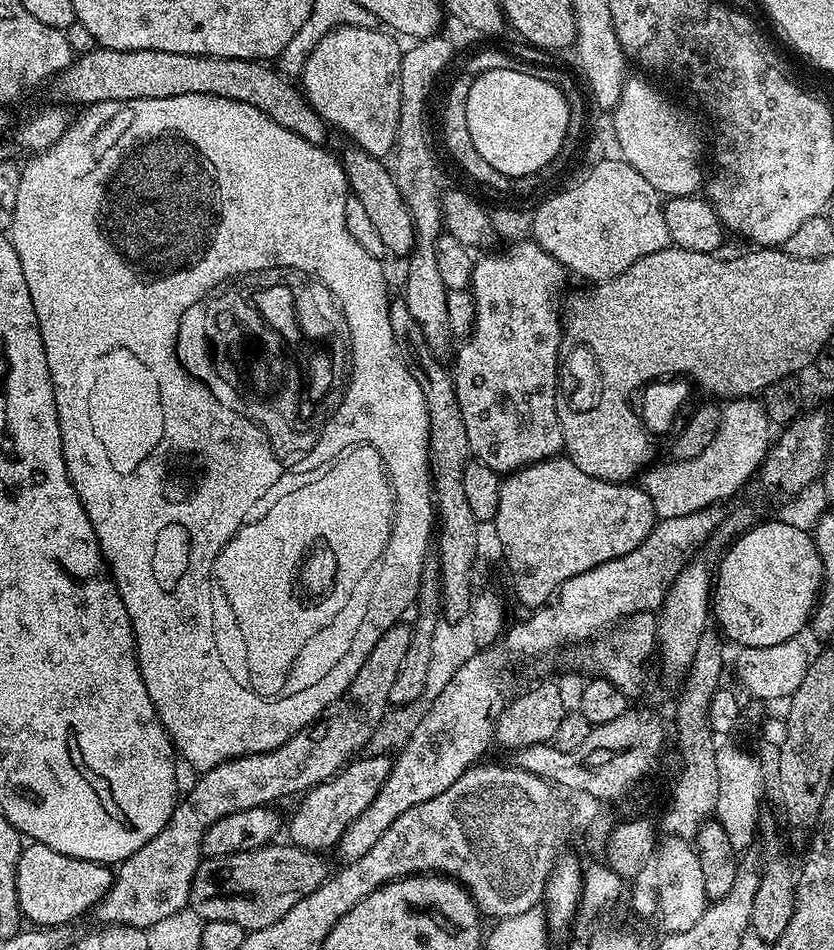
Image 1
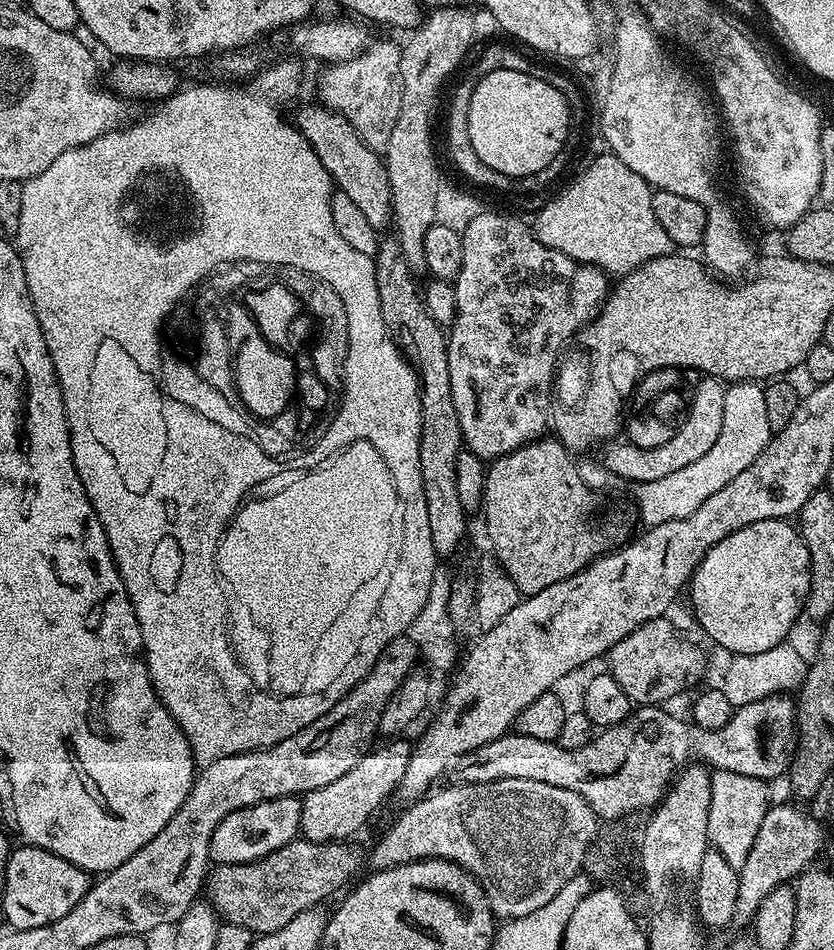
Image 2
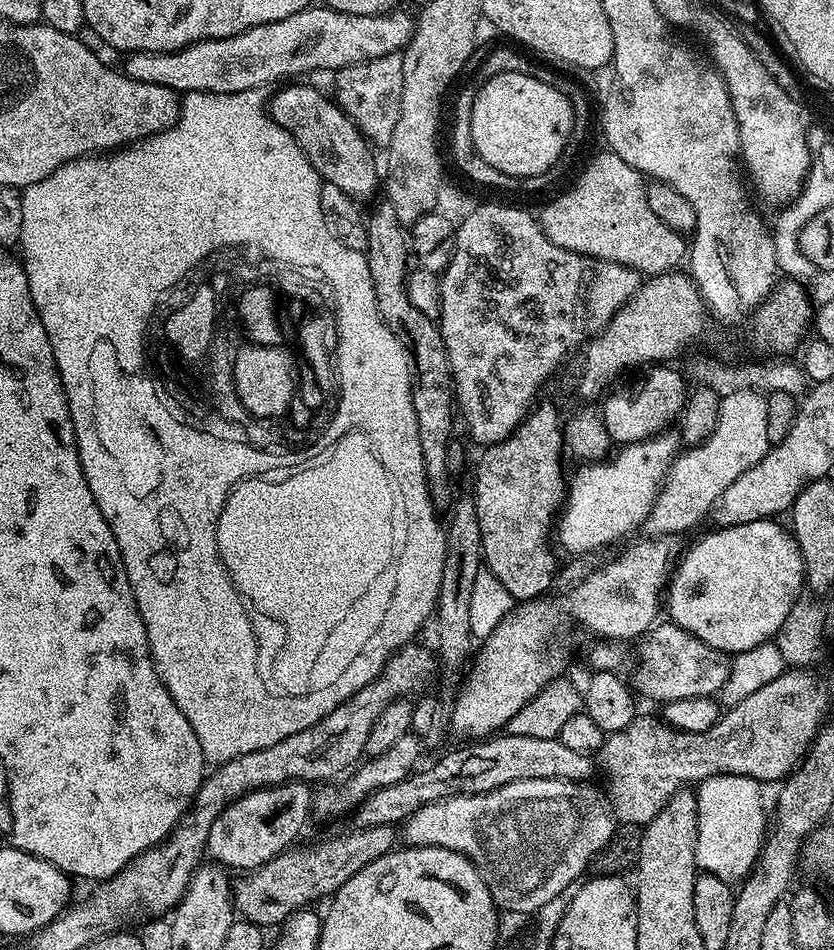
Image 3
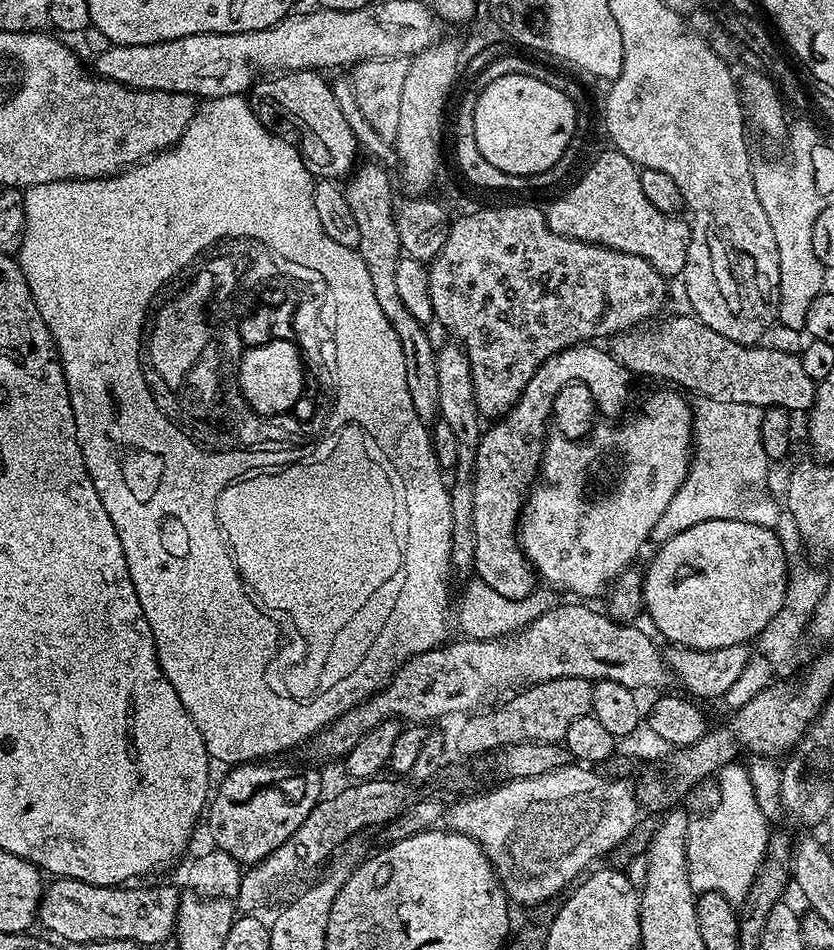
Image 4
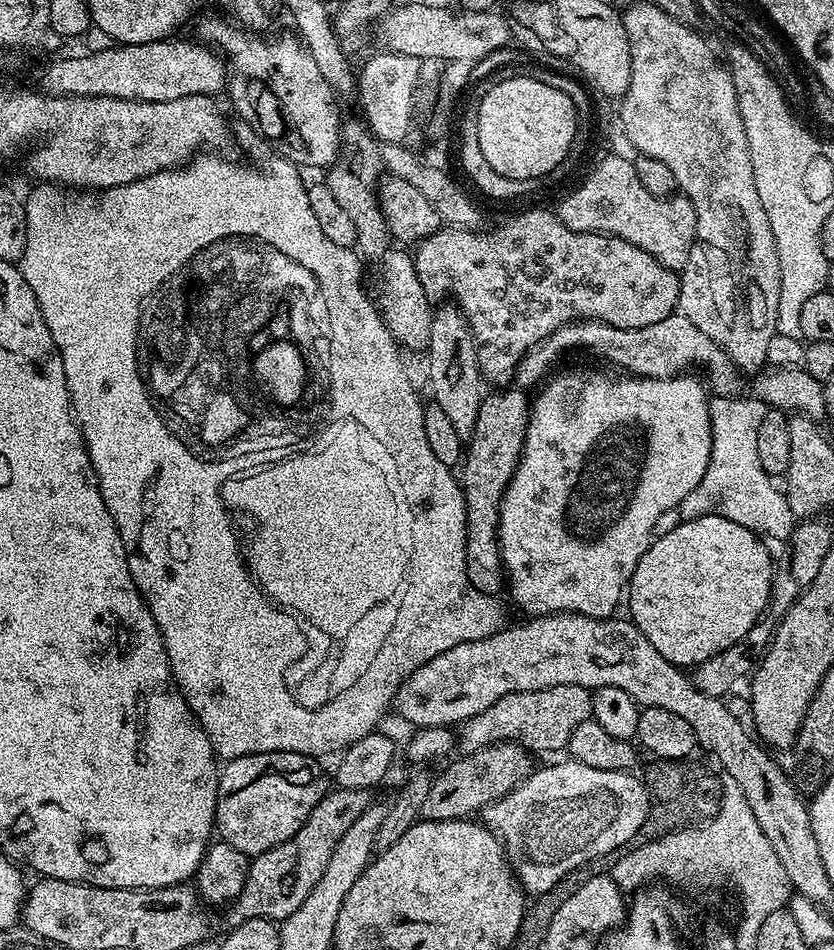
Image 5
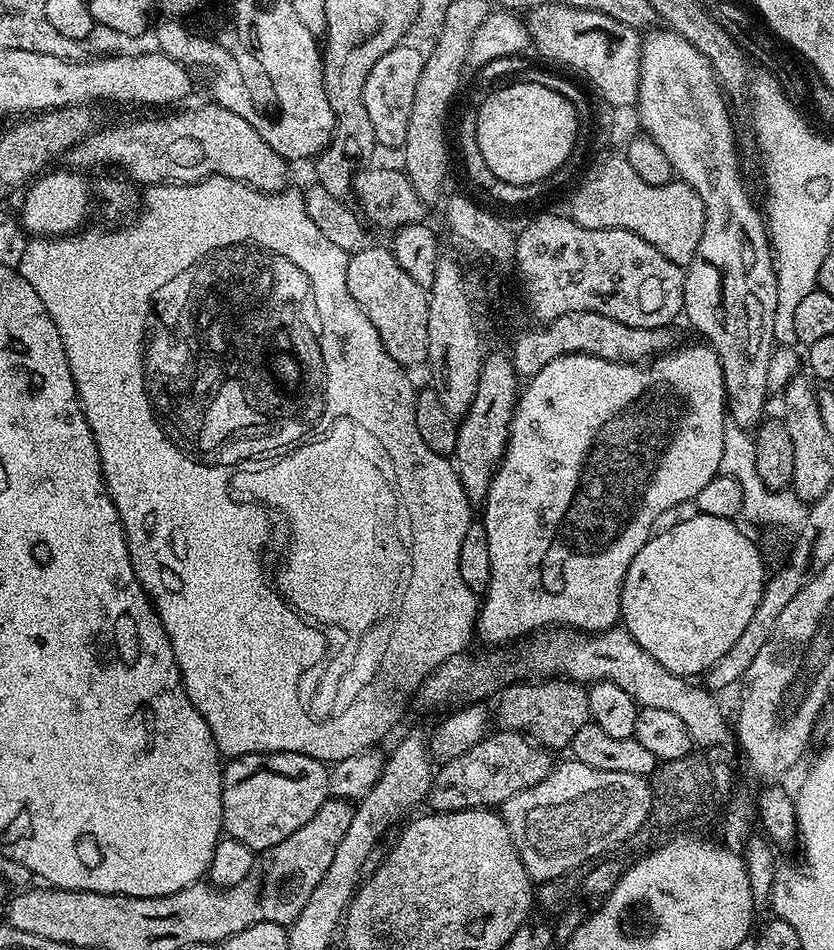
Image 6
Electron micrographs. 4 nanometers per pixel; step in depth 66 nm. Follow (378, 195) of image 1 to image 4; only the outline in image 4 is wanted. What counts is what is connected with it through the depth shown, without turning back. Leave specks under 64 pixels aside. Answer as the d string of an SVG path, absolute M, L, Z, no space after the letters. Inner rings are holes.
M305 70L261 79L250 89L250 103L256 117L266 125L273 123L272 104L280 111L280 120L285 128L283 131L296 132L300 156L313 177L344 178L357 167L358 145L334 98L331 83L320 76L323 75L319 71Z

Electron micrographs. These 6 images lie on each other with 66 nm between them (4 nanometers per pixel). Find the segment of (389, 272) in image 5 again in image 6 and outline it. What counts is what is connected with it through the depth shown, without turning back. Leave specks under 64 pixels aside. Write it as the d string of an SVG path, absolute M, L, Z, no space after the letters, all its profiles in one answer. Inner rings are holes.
M361 247L348 257L346 266L346 286L350 290L350 298L358 302L358 306L374 322L374 326L382 338L382 346L397 360L401 366L408 364L423 365L428 359L428 340L426 318L428 317L428 293L394 258L391 247Z

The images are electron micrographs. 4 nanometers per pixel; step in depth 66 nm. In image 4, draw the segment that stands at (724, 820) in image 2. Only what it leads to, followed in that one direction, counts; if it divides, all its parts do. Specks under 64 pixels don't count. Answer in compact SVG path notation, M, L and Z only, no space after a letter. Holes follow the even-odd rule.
M725 764L720 769L716 780L720 801L716 812L706 814L706 818L689 819L686 838L686 866L693 893L717 892L733 906L743 905L750 894L754 878L768 855L770 839L769 817L758 806L758 798L754 798L754 786L747 769L739 768L738 764Z

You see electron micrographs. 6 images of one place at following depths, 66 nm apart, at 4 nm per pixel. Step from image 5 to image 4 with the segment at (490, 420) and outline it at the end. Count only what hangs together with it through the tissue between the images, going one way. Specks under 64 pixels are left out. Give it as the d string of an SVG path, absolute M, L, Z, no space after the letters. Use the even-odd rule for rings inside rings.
M545 367L539 373L535 383L527 384L520 400L508 411L508 415L499 417L493 428L485 427L480 434L478 442L478 454L476 465L472 471L472 564L480 575L480 580L485 589L490 592L502 594L506 602L512 600L524 600L532 592L532 587L538 584L538 577L524 556L518 539L518 525L520 514L524 511L524 502L533 484L538 479L540 461L544 454L546 437L550 432L550 417L552 414L552 403L555 400L556 392L562 390L565 381L556 377L556 372Z

